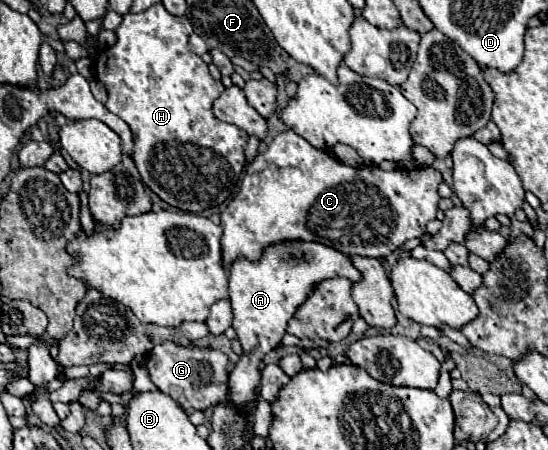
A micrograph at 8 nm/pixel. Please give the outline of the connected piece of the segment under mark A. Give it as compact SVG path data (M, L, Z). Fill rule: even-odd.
M285 240L285 242L277 242L277 244L267 246L267 248L263 250L261 258L255 260L255 262L251 262L251 260L247 260L247 258L237 258L237 260L231 264L231 268L229 268L229 302L231 302L231 310L233 310L233 328L235 328L235 332L237 332L237 338L239 338L241 346L243 346L243 356L241 356L241 360L237 362L237 366L233 368L233 372L229 374L231 400L237 400L237 404L253 404L253 408L255 408L255 400L257 400L257 384L261 382L259 360L261 360L267 352L273 350L273 344L281 344L281 338L283 338L285 332L287 332L287 324L289 324L289 320L293 318L293 314L297 312L297 308L309 298L309 294L315 290L315 286L317 286L319 282L327 280L327 278L337 278L337 276L339 276L339 278L347 278L347 280L351 280L351 282L361 282L361 272L353 266L351 256L347 256L347 254L335 250L335 248L329 248L329 246L325 246L325 244L319 244L319 242L305 242L305 240Z

